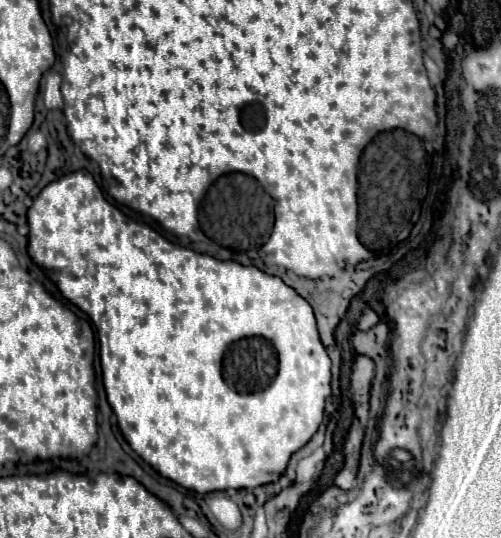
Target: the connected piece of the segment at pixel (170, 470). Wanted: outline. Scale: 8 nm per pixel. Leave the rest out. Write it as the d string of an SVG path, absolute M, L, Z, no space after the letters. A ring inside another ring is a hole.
M88 171L70 173L58 181L46 185L40 195L34 199L28 209L28 253L42 269L46 269L52 281L58 285L60 293L78 305L96 325L98 341L100 341L100 365L102 379L108 395L108 403L118 417L118 425L130 447L160 475L176 481L184 489L192 489L198 493L208 491L224 491L224 489L254 489L266 483L274 483L284 473L290 455L302 449L324 417L324 403L330 397L330 377L332 377L332 361L326 353L326 347L320 341L316 329L316 317L310 303L300 297L292 287L288 287L280 277L268 275L258 267L246 267L236 261L220 261L210 255L196 253L192 249L180 247L158 235L148 225L130 221L120 209L110 205L102 191L98 189L94 177ZM72 259L76 259L76 271L72 273Z

